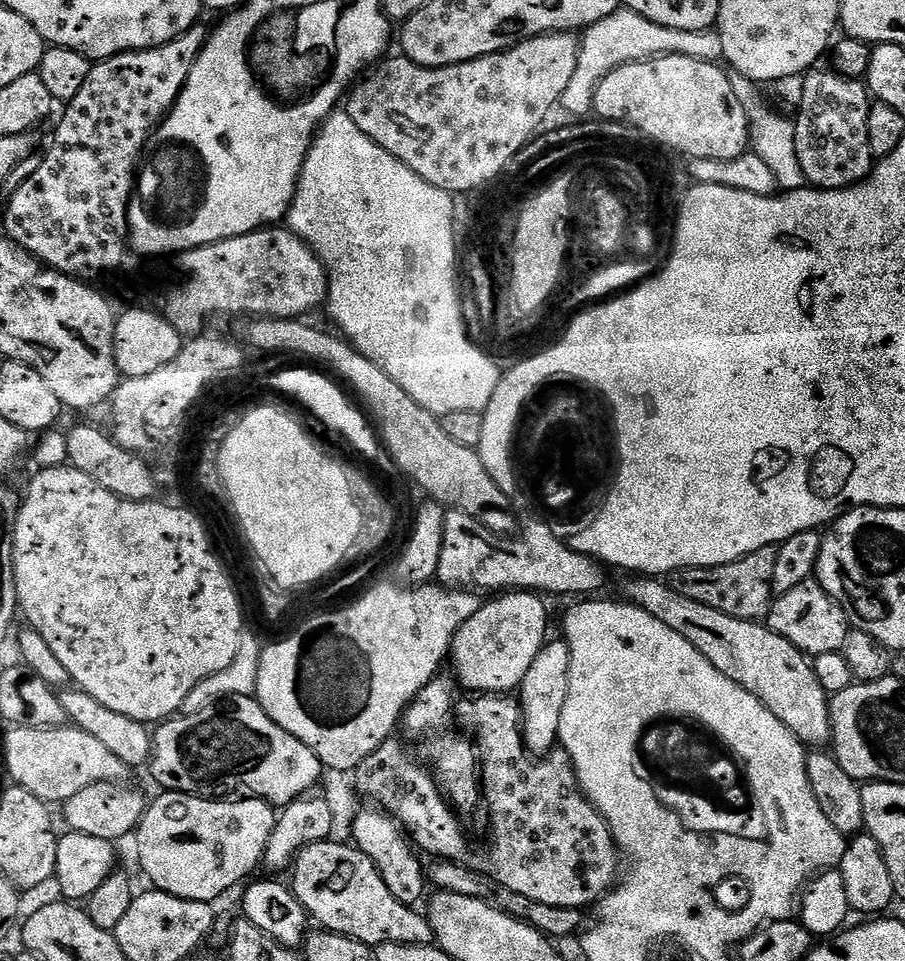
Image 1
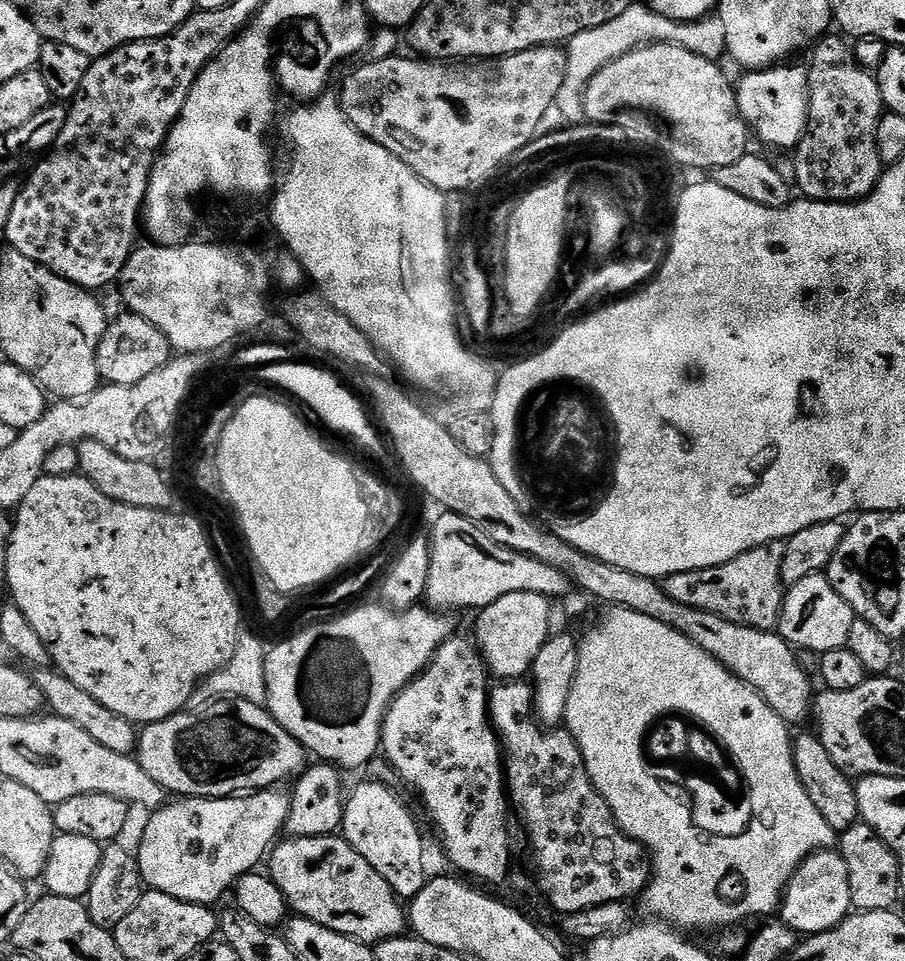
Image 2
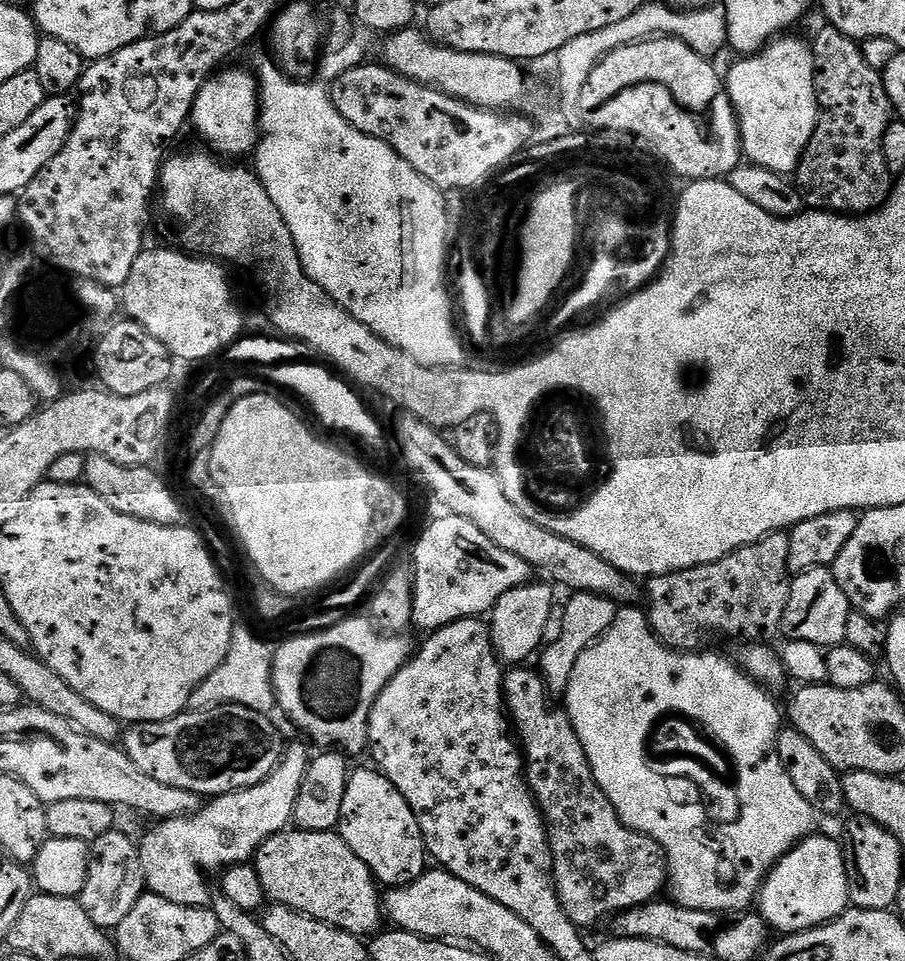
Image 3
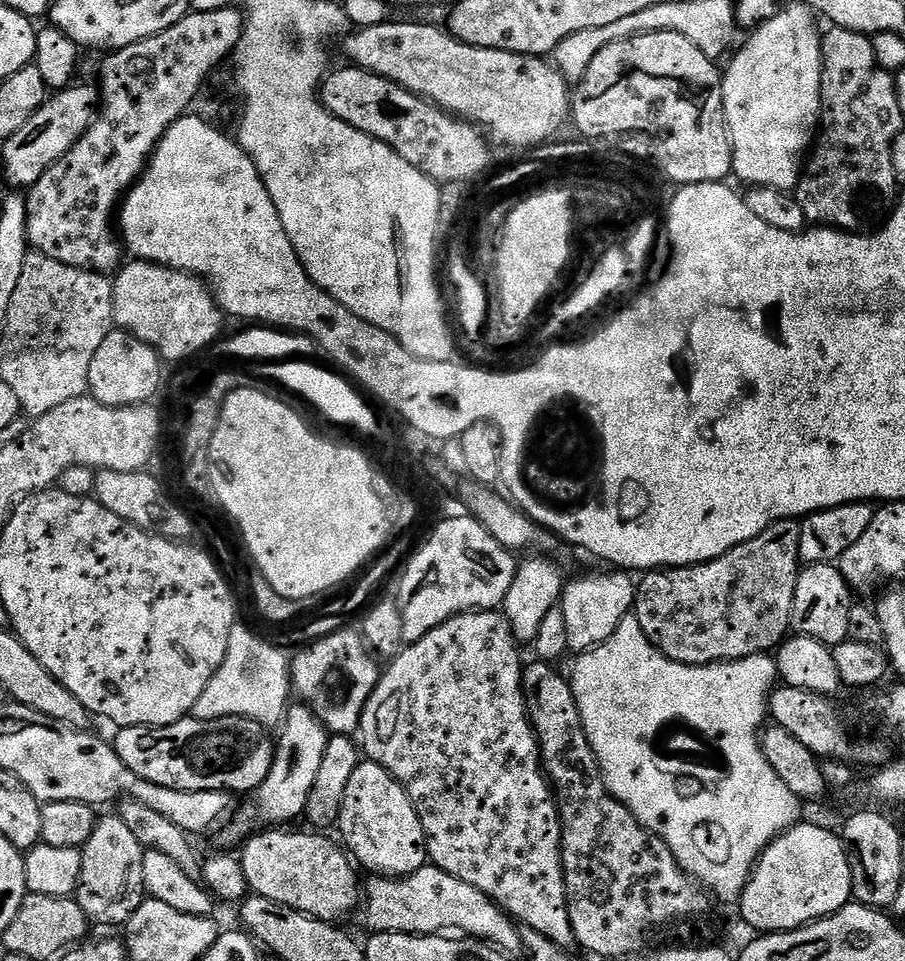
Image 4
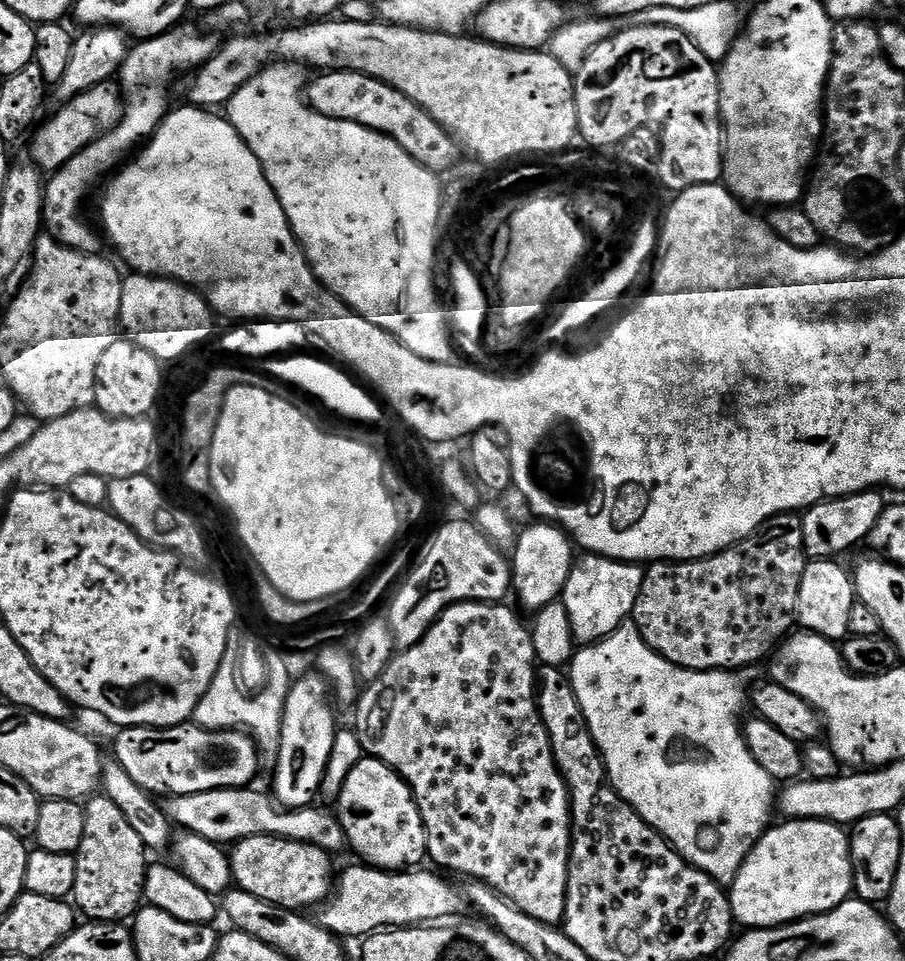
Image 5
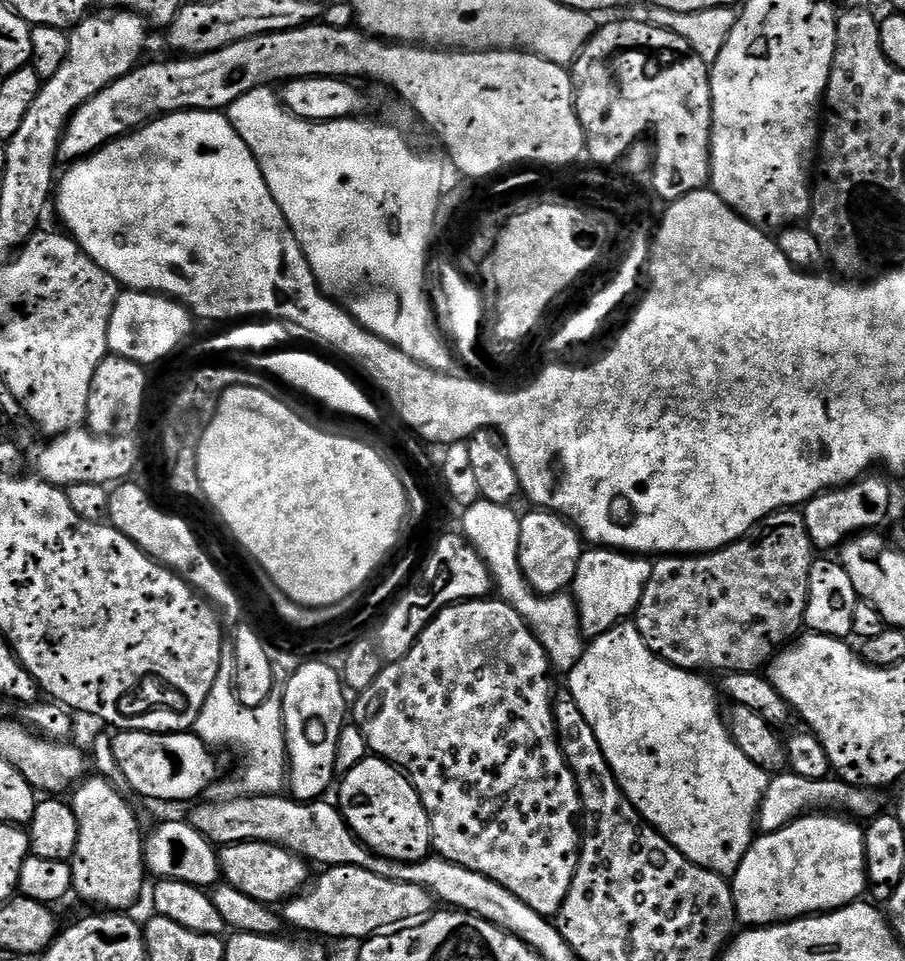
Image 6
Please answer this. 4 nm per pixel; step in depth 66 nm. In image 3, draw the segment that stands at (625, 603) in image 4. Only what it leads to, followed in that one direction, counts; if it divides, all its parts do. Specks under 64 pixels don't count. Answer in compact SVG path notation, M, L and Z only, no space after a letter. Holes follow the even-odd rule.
M577 592L567 598L568 605L565 606L564 617L562 617L562 634L551 641L538 656L538 661L540 660L538 671L543 676L549 693L552 694L567 693L570 674L574 674L574 666L578 666L578 658L608 631L608 627L616 620L618 611L616 601L607 600L598 594Z

